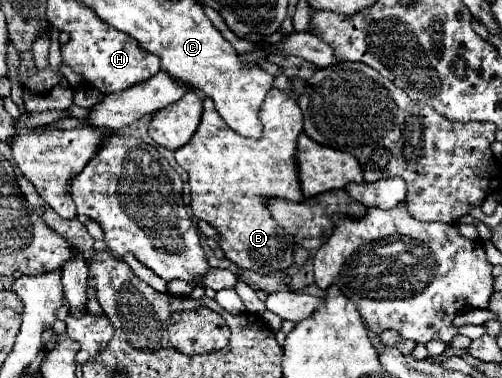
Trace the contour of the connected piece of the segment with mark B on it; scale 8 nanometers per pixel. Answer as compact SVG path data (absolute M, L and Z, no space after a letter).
M272 87L266 93L260 121L264 125L260 139L240 137L216 113L212 99L204 97L202 121L192 139L182 145L174 157L176 163L188 171L190 207L194 215L208 221L220 233L220 247L226 259L238 267L266 275L284 273L294 259L294 239L278 227L262 199L304 199L294 165L296 137L302 131L302 113L294 97Z

